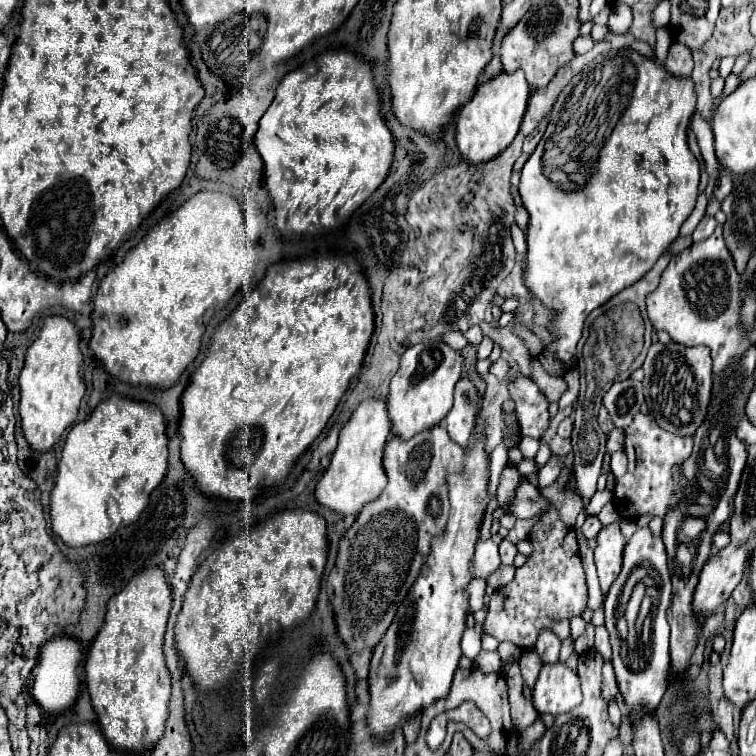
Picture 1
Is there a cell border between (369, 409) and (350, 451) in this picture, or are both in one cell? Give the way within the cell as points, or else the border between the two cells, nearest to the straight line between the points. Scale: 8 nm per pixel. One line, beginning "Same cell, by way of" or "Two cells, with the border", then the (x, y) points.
Same cell, by way of (362, 426)

